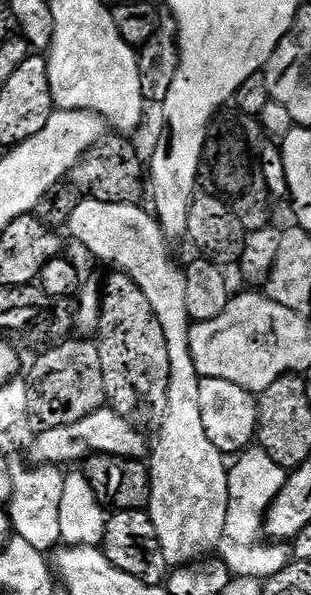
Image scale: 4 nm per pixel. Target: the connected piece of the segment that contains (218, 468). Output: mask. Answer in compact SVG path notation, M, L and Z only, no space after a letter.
M81 199L75 211L71 211L67 230L87 252L94 253L99 260L113 265L109 267L127 274L135 282L139 291L147 295L147 303L151 303L159 327L163 327L169 356L169 399L165 420L159 427L161 442L153 458L151 453L147 461L151 483L147 512L167 563L180 567L208 558L212 554L209 552L212 549L214 552L225 537L230 466L226 454L219 452L215 443L207 439L203 411L199 411L201 377L197 374L189 342L191 322L187 311L185 269L173 262L170 246L156 216L141 209L140 204Z

